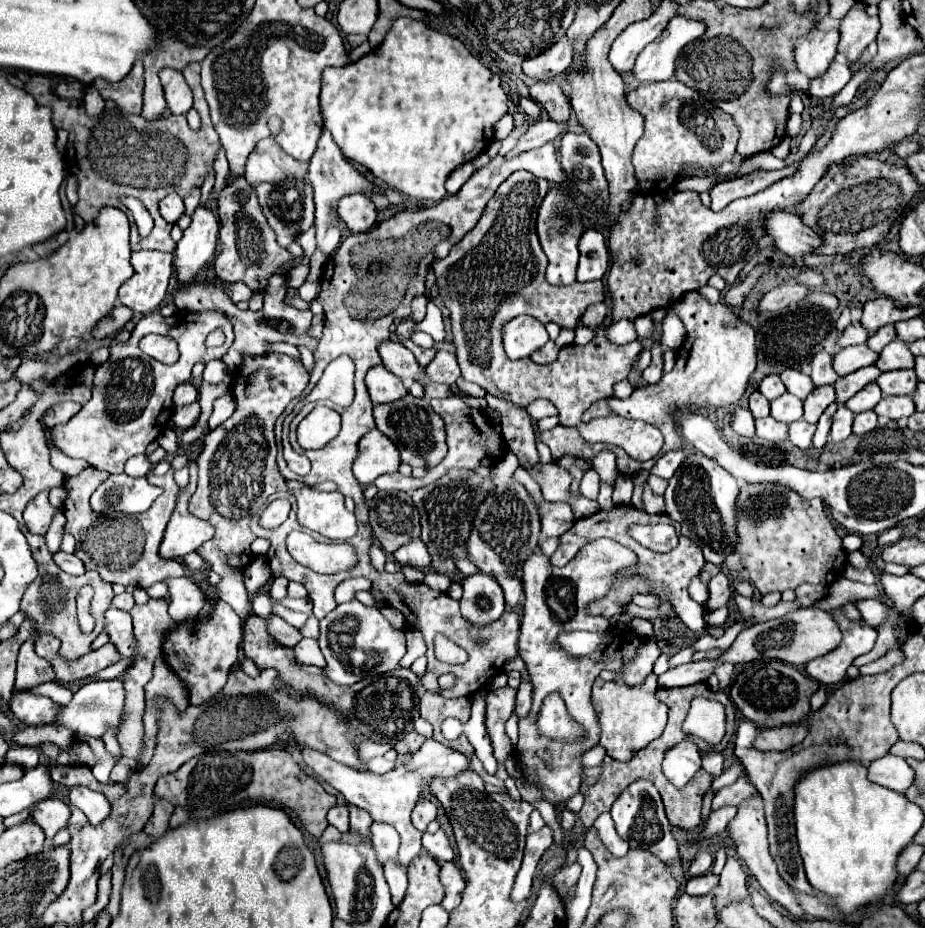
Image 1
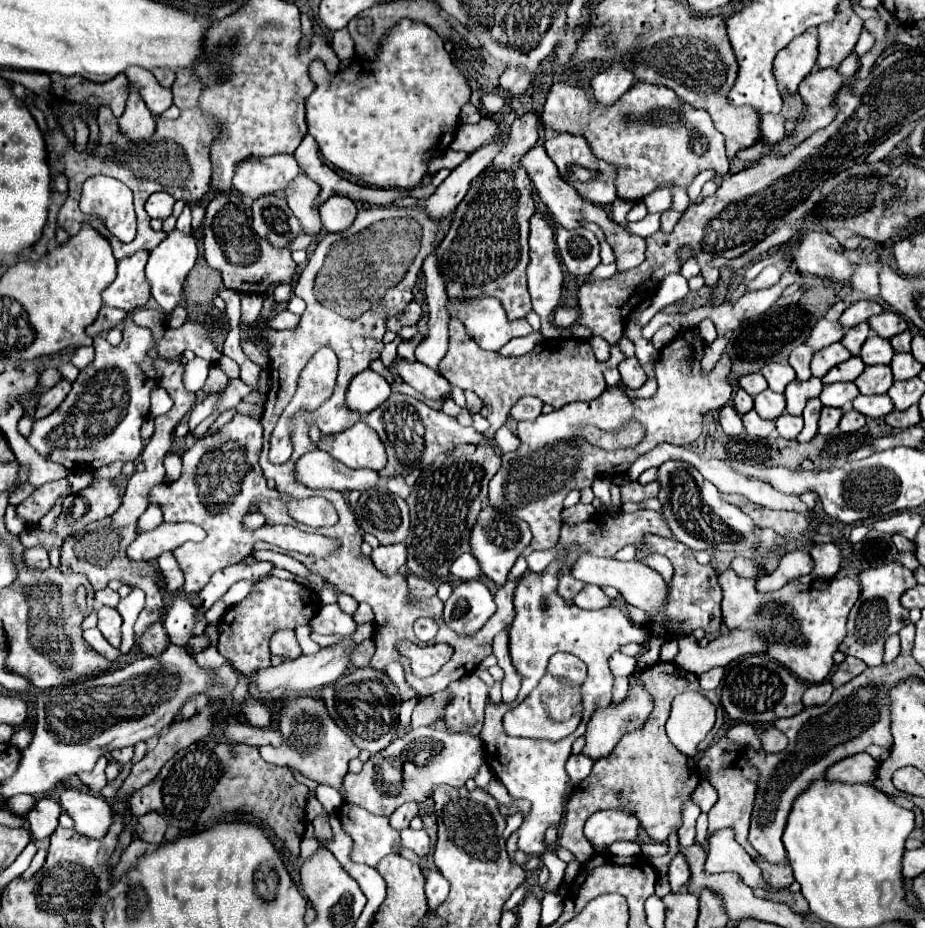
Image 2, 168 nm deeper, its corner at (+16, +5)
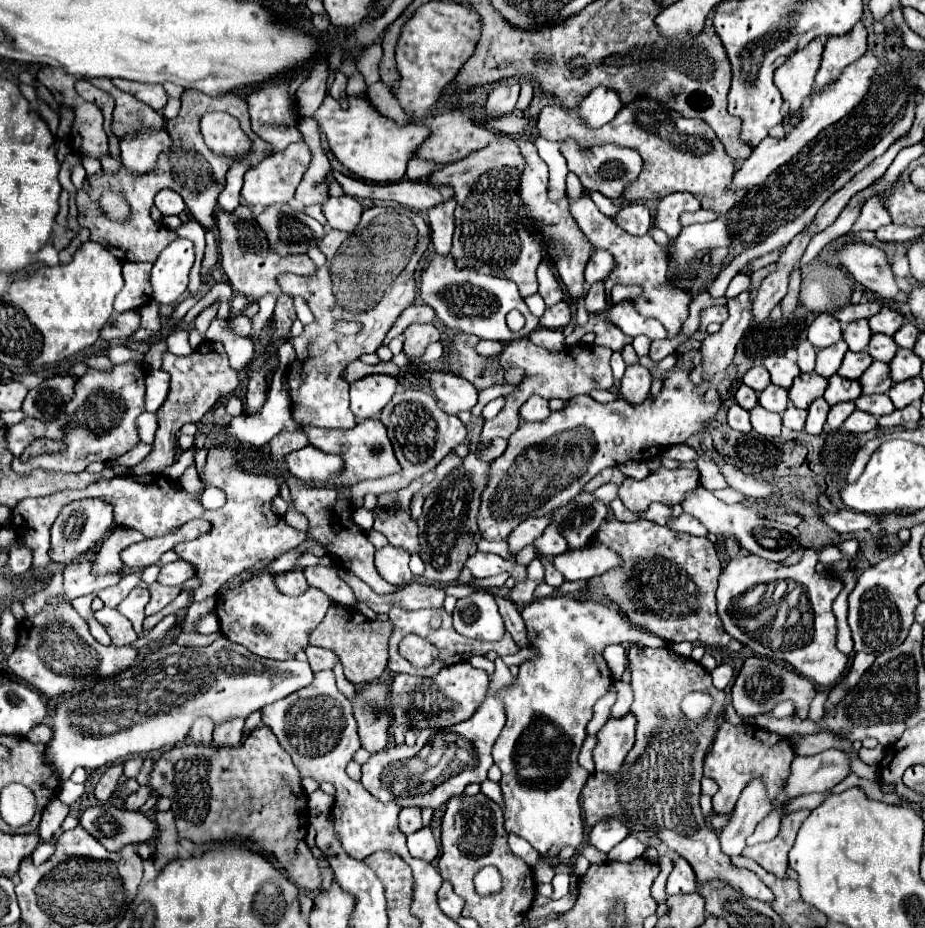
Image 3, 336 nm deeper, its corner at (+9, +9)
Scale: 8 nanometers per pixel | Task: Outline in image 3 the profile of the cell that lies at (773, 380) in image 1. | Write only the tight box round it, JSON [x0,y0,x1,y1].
[743,367,771,391]

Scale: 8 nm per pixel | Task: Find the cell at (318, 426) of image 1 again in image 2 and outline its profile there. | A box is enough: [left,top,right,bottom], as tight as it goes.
[309,421,386,471]

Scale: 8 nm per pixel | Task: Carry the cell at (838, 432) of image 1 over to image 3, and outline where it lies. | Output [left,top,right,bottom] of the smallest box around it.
[827,401,855,429]

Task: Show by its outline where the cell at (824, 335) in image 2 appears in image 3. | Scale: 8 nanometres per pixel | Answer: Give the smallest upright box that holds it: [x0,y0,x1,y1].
[807,313,841,349]

